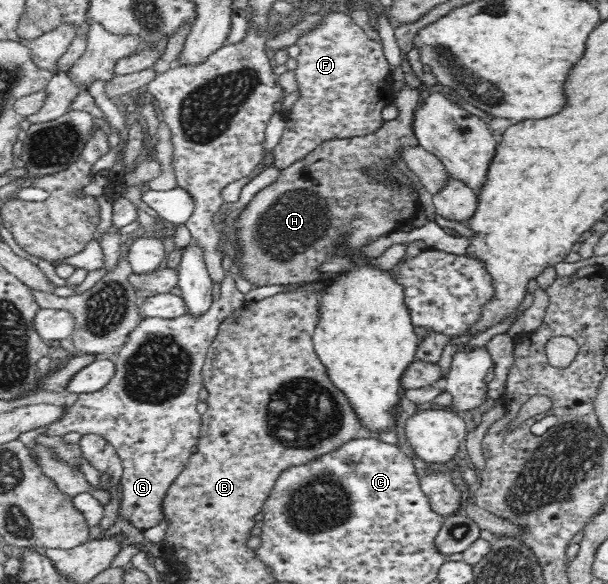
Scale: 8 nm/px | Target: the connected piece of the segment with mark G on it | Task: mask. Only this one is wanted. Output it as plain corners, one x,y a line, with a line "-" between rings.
228,272
224,273
224,281
221,283
220,297
214,301
213,304
204,312
201,313
197,318
192,314
180,315
180,317
162,319
161,317
147,317
142,318
140,323
127,335
125,344
119,348
113,362
115,363
114,377
110,379
110,383
103,389
93,393
82,393
78,394
76,403
69,408
68,413
61,421
56,420
48,425
46,432
41,435
52,436
65,436
67,433
76,432
84,435
98,435
104,440
108,441
115,449
123,465
123,474
121,475
122,485
122,508
119,513
126,518
136,529
145,531
150,527
157,526
161,521
164,520
164,512
162,512
162,503
166,497
166,492
170,485
174,483
174,480
180,475
180,472
186,463
190,459
190,456
194,454
194,447
198,446
199,436
201,433
202,420
198,414
198,403
200,402
199,393
204,389
202,369
205,364
207,353
209,352
210,344
215,340
218,335
219,325
223,319
226,319
227,315
230,315
237,307
245,304
244,294
242,294
237,288
234,280
230,277

